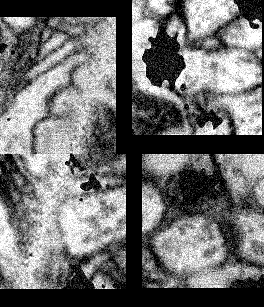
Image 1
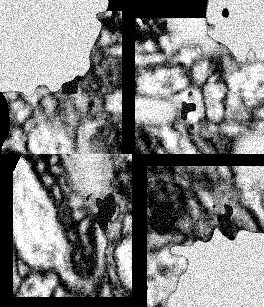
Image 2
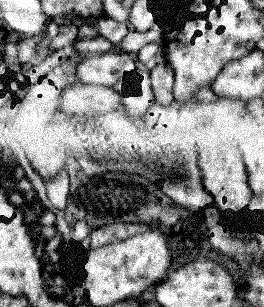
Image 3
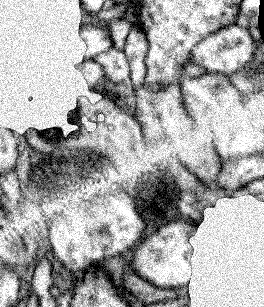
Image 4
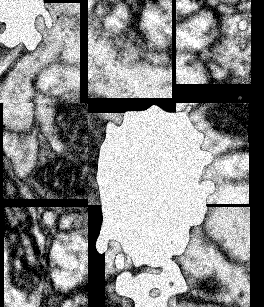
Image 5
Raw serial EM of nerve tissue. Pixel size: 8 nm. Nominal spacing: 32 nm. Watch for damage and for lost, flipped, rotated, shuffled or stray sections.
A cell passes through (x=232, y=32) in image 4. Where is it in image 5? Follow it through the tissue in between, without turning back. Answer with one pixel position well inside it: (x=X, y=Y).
(x=199, y=32)

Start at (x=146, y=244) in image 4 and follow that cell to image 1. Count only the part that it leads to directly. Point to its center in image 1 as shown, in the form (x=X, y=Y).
(x=193, y=245)

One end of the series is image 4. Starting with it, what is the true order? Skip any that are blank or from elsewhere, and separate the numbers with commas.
4, 2, 3, 1, 5

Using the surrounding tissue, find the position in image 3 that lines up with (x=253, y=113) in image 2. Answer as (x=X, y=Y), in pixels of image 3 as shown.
(x=203, y=97)

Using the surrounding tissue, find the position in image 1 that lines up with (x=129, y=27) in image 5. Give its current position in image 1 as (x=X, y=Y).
(x=171, y=10)

